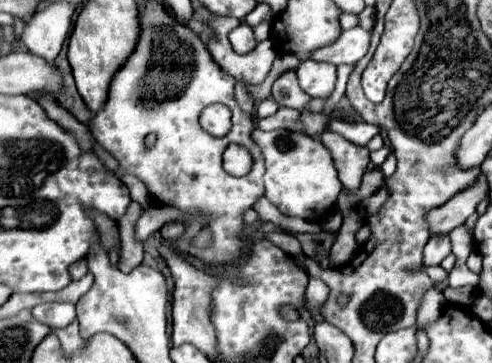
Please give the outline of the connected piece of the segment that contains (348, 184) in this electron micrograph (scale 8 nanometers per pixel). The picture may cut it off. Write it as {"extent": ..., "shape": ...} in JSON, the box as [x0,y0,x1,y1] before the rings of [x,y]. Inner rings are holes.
{"extent":[321,132,369,190],"shape":[[[323,132],[321,142],[329,148],[335,160],[335,168],[339,172],[339,180],[343,182],[343,188],[357,190],[363,174],[367,172],[369,150],[365,146],[357,146],[345,140],[341,134],[335,132]]]}

